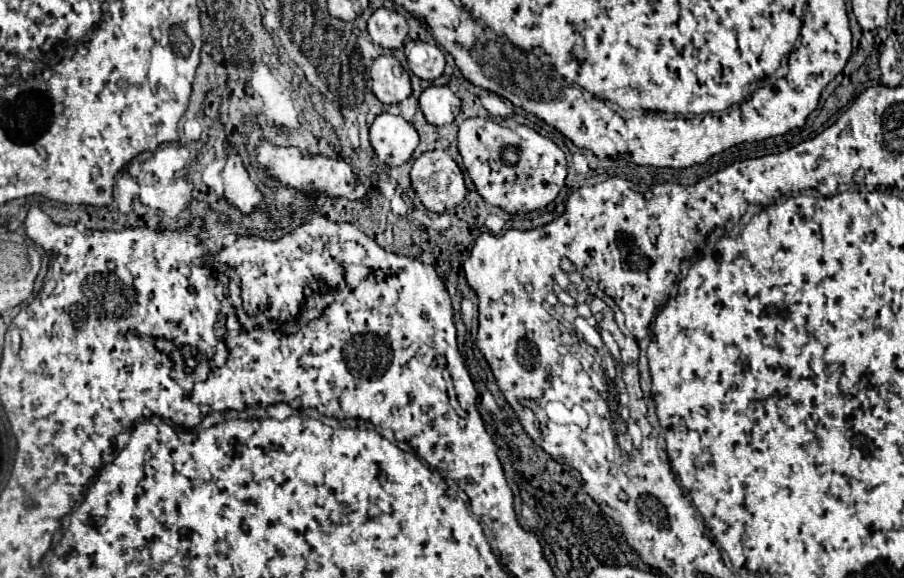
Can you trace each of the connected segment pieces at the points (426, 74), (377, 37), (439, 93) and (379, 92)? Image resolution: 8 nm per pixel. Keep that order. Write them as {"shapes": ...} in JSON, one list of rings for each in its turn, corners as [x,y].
{"shapes":[[[[410,40],[406,42],[404,52],[408,58],[408,66],[416,76],[424,80],[434,80],[442,76],[446,60],[444,60],[442,50],[436,44],[422,42],[422,40]]],[[[378,8],[368,20],[368,34],[382,48],[394,50],[404,46],[408,38],[408,22],[396,10]]],[[[430,86],[420,94],[420,108],[434,126],[450,124],[462,108],[462,100],[450,86]]],[[[392,54],[378,56],[370,68],[370,76],[372,90],[384,104],[404,102],[412,94],[410,76]]]]}

